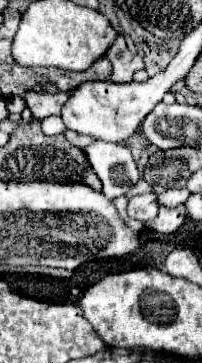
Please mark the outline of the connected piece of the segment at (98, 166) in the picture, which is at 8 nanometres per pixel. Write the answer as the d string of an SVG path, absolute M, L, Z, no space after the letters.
M94 140L84 148L88 162L104 184L102 194L110 200L124 196L138 182L138 168L124 144Z

